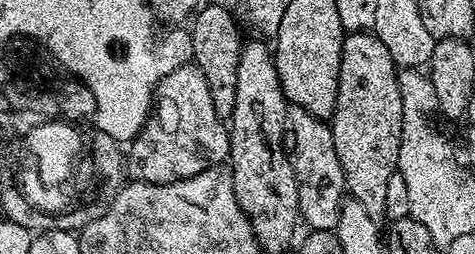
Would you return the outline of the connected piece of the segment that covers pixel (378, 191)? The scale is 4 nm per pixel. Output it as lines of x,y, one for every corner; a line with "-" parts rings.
350,31
342,38
342,58
340,59
340,83
336,91
336,107
328,118
332,131
332,143
336,143
336,159
344,171
346,192
353,200
364,203
364,211
372,219
382,223
387,220
384,194
388,179
398,172
398,156
402,142
402,100
398,86
399,70
388,48
373,31

